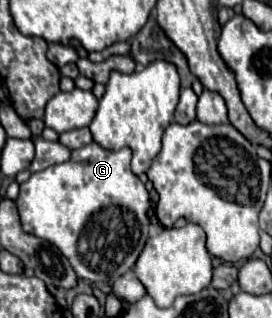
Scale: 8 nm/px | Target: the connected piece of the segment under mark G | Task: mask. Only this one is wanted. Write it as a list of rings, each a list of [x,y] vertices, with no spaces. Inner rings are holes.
[[[90,142],[72,150],[72,158],[62,164],[34,172],[20,184],[16,208],[22,228],[52,242],[72,264],[78,278],[90,282],[114,282],[134,268],[148,232],[150,194],[144,182],[130,170],[132,150],[104,150]]]

